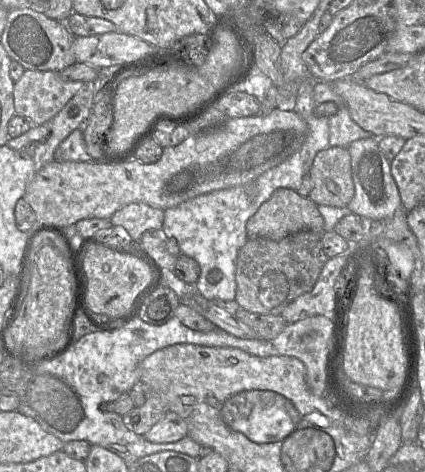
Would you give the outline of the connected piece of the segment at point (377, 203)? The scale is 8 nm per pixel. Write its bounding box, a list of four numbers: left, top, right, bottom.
[347,137,402,220]

